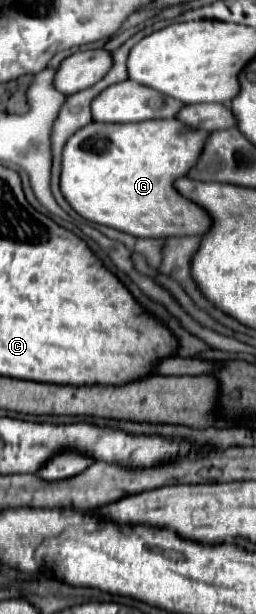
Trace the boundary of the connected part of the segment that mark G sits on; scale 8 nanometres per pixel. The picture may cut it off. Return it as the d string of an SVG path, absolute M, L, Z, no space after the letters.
M151 119L139 123L89 123L79 129L63 149L63 171L61 171L61 191L73 209L99 225L113 227L117 231L135 237L181 237L199 235L203 237L211 229L211 215L191 199L183 197L175 189L175 181L185 177L199 161L209 133L189 129L179 119Z

